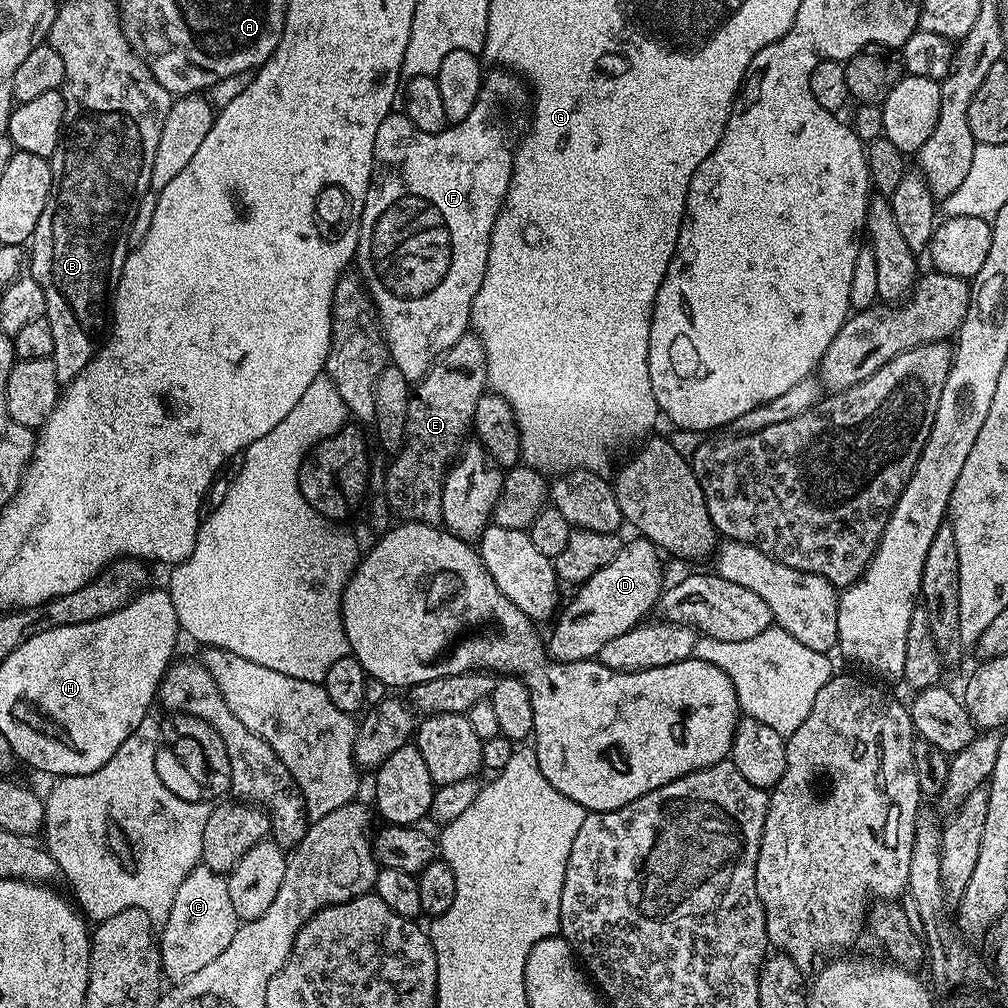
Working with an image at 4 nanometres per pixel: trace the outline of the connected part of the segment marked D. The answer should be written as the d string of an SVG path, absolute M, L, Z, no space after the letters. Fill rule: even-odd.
M635 539L629 544L628 541L621 543L618 558L579 585L575 589L576 597L568 605L565 603L555 617L551 625L552 637L546 640L546 652L557 664L599 657L606 642L618 638L618 634L626 634L626 630L636 627L649 615L647 612L651 608L653 611L659 605L660 594L666 587L664 568L660 565L661 553L651 540Z

